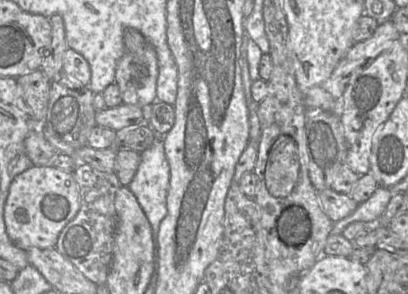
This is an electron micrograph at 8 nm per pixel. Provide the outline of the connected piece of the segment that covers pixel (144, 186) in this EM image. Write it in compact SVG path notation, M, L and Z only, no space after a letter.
M157 136L152 145L140 152L140 163L128 188L135 195L152 231L153 258L158 261L158 232L167 214L169 164L164 151L164 136Z

